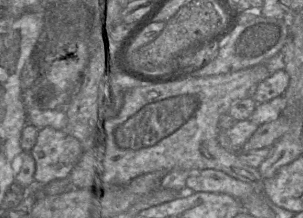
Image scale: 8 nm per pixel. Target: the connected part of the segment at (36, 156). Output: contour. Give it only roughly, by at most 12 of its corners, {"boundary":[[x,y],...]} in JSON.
{"boundary":[[38,129],[34,182],[68,177],[75,157],[63,130]]}

